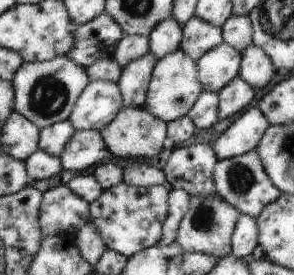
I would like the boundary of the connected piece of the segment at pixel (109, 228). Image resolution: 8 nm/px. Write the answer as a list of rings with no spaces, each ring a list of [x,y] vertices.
[[[123,181],[115,188],[101,193],[101,199],[92,204],[92,219],[89,223],[93,223],[99,229],[107,250],[116,250],[117,253],[130,258],[136,253],[143,252],[145,247],[155,246],[155,243],[161,239],[161,225],[164,225],[163,221],[167,221],[167,217],[167,189],[165,187],[138,188],[127,185]]]

